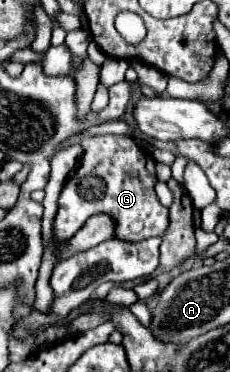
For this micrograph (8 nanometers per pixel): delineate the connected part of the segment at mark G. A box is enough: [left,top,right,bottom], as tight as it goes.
[54,135,168,241]

